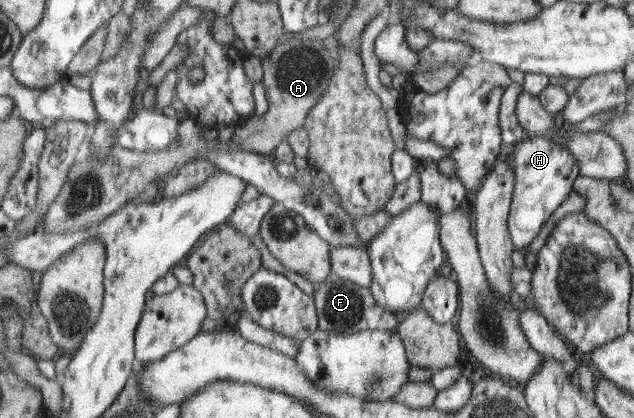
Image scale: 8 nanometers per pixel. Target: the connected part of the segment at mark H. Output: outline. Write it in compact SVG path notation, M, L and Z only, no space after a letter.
M527 136L524 141L508 148L503 157L515 177L507 224L509 235L514 248L525 248L538 236L552 212L573 191L573 182L579 176L579 165L567 150L554 144L548 137Z

